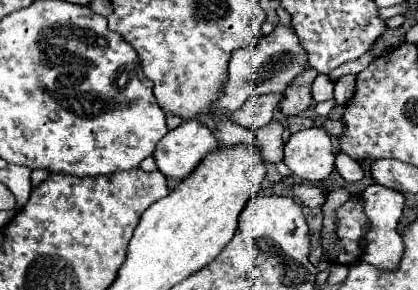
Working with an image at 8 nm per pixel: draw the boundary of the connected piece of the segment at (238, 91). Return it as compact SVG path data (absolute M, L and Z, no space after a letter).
M276 25L274 31L270 35L264 35L256 45L250 45L246 49L238 49L232 53L230 65L228 65L228 83L224 87L224 97L220 97L210 111L222 111L222 109L238 109L240 105L244 105L250 97L256 95L268 95L268 93L282 93L288 85L288 81L292 81L292 77L300 75L304 67L308 67L306 63L306 55L304 49L300 47L300 41L296 37L296 33L290 27L284 25Z

